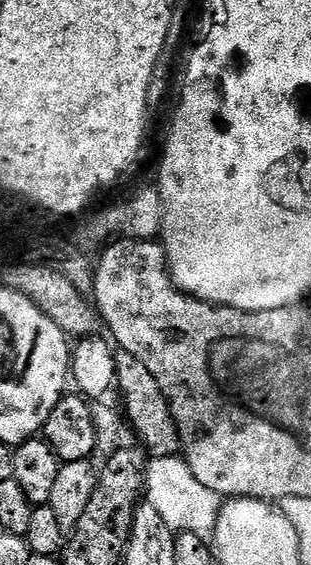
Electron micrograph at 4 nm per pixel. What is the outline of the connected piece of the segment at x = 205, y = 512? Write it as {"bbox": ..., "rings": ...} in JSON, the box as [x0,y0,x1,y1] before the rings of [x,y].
{"bbox":[145,456,221,538],"rings":[[[152,456],[145,465],[145,501],[156,509],[157,514],[176,534],[192,533],[195,537],[214,538],[221,498],[218,493],[209,491],[205,483],[197,483],[191,468],[182,456]]]}

